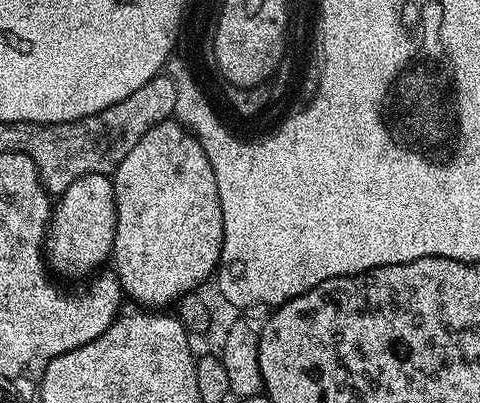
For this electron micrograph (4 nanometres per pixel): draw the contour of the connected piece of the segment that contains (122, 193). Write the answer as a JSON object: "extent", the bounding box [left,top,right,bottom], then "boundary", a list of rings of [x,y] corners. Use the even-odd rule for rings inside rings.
{"extent":[112,118,224,310],"boundary":[[[174,118],[152,126],[152,130],[148,130],[148,134],[132,146],[124,162],[120,162],[118,169],[112,173],[112,179],[118,211],[112,268],[129,299],[131,296],[143,309],[162,310],[165,304],[173,305],[183,296],[193,293],[197,284],[215,275],[224,238],[221,202],[212,163],[204,154],[204,146],[200,146],[189,130]]]}

